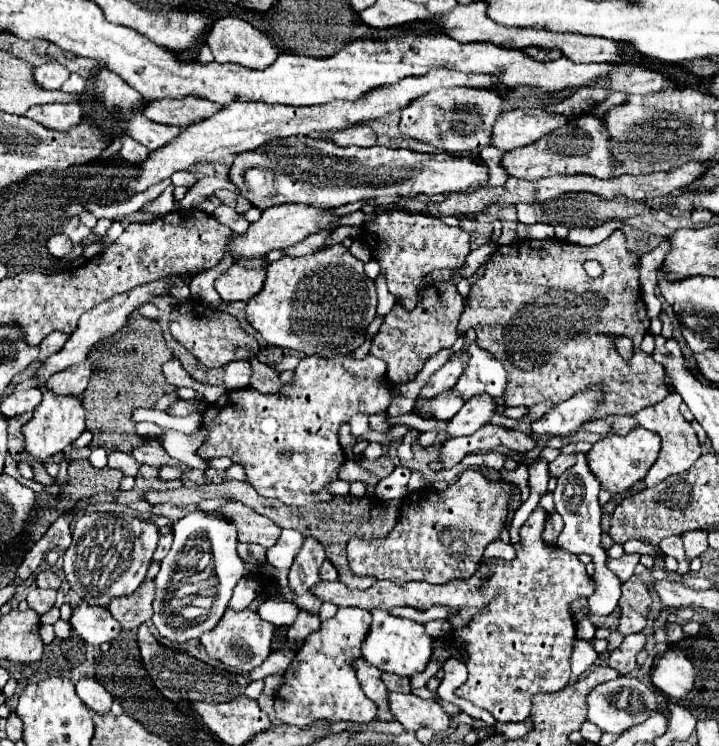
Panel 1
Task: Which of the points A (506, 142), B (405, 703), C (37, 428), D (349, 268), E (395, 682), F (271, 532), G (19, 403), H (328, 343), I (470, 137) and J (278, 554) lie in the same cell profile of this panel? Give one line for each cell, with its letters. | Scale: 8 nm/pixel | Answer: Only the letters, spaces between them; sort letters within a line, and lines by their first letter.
A
B
C
D H
E
F
G
I
J

